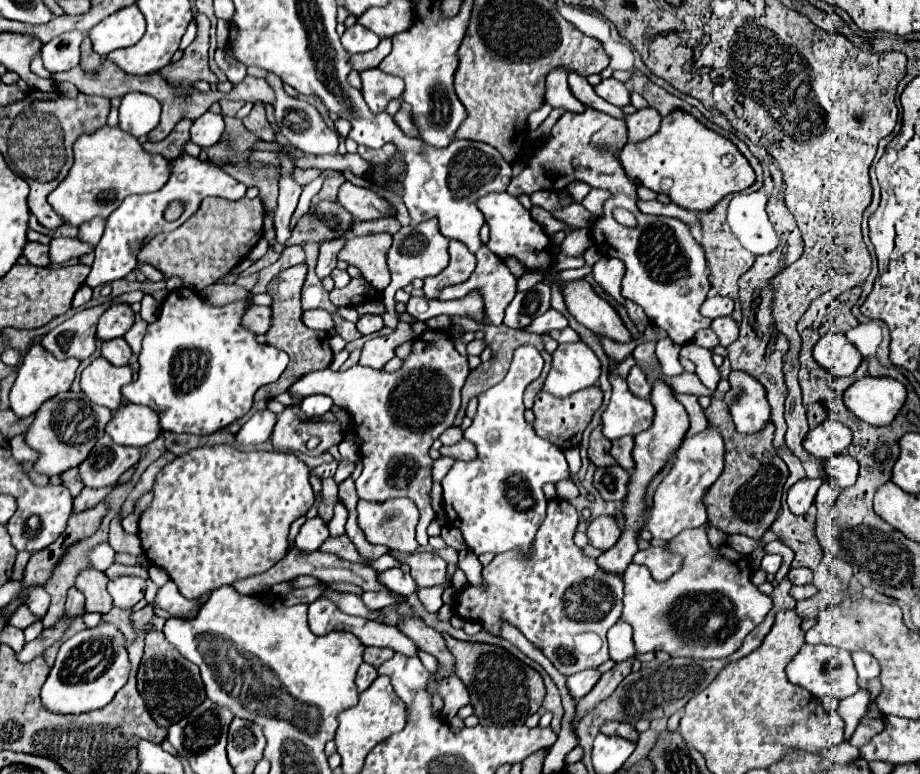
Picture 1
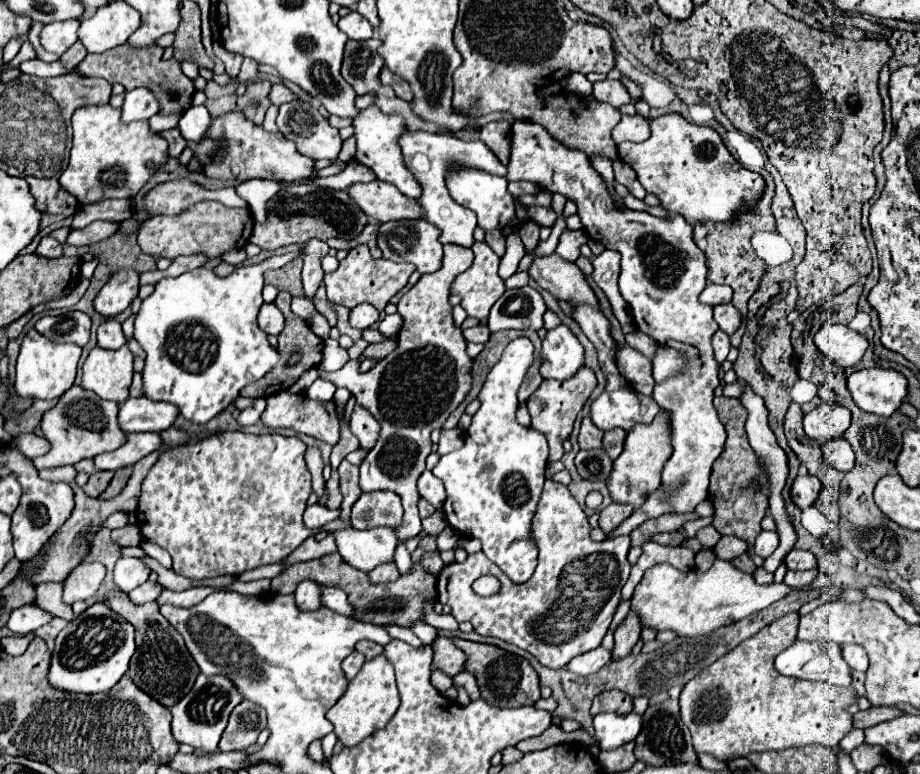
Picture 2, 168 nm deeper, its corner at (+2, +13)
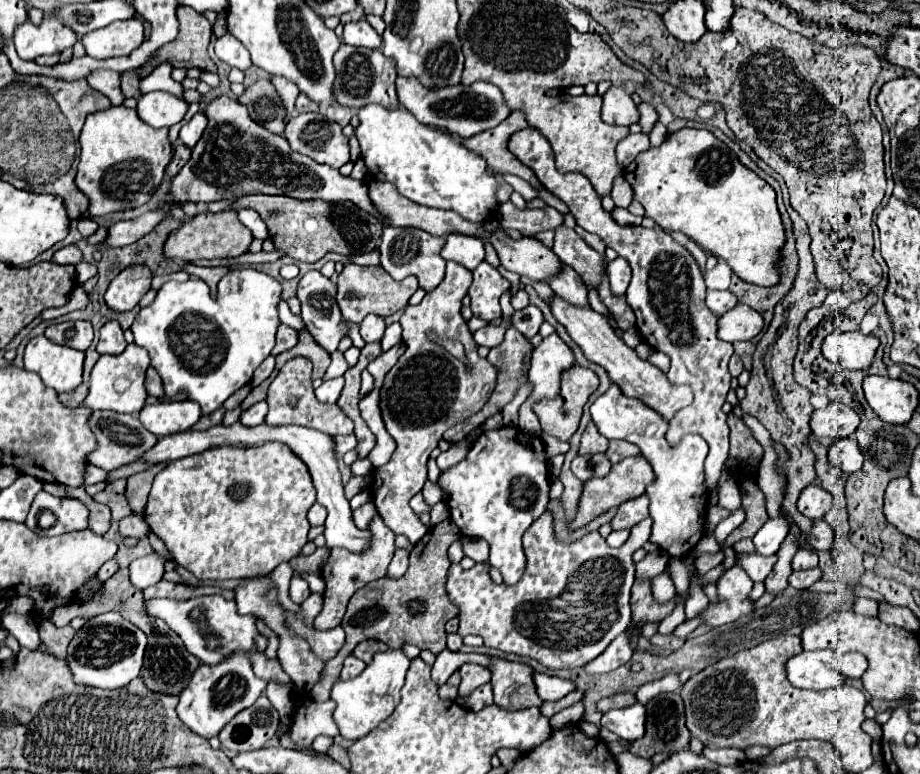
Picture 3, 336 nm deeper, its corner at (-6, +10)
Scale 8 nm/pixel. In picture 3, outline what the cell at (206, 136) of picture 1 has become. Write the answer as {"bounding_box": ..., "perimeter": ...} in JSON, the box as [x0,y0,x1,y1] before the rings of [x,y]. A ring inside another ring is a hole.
{"bounding_box":[178,112,208,148],"perimeter":[[[200,112],[194,114],[194,118],[182,126],[180,136],[178,136],[180,142],[182,142],[184,146],[188,146],[188,148],[194,148],[196,142],[200,140],[204,128],[206,128],[206,122],[208,122],[208,120],[206,120],[204,114],[200,114]]]}

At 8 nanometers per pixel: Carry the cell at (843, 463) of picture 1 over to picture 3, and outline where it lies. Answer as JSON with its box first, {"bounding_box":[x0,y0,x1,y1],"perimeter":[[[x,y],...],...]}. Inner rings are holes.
{"bounding_box":[830,438,864,474],"perimeter":[[[842,438],[842,440],[836,440],[832,446],[830,446],[830,464],[840,468],[842,472],[846,474],[852,474],[856,470],[860,470],[864,458],[860,454],[860,448],[856,446],[856,440],[854,438]]]}

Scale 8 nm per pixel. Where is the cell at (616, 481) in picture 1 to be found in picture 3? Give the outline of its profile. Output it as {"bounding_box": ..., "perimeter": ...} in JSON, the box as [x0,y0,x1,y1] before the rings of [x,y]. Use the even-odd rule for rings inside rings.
{"bounding_box":[570,454,610,480],"perimeter":[[[592,454],[592,456],[576,456],[570,464],[572,472],[578,480],[590,480],[594,476],[606,476],[610,472],[610,462],[604,454]]]}

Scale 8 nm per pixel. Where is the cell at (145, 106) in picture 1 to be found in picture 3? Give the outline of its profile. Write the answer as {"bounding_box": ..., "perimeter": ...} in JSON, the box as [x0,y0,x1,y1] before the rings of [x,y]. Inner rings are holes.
{"bounding_box":[138,92,188,128],"perimeter":[[[148,92],[138,102],[138,116],[152,128],[170,128],[186,116],[188,104],[170,92]]]}

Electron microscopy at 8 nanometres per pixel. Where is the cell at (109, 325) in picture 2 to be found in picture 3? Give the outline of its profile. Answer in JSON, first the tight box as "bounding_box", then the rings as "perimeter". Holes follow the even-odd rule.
{"bounding_box":[96,320,126,354],"perimeter":[[[110,320],[102,326],[100,330],[100,340],[96,346],[98,354],[122,354],[126,348],[126,340],[124,340],[124,332],[120,328],[120,324],[116,320]]]}

